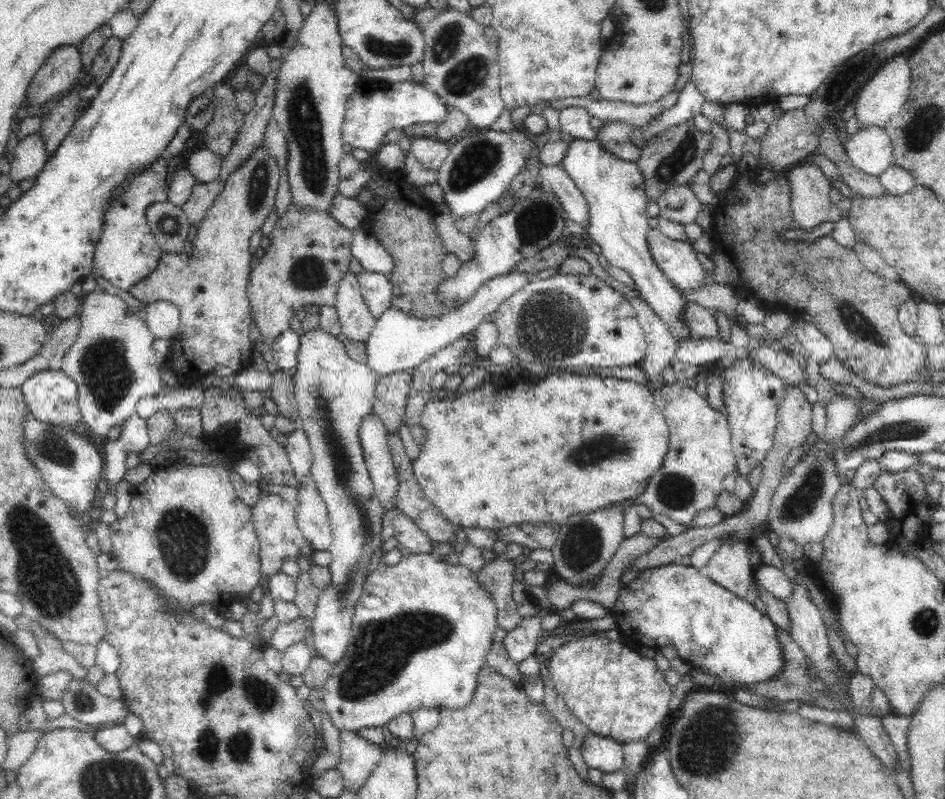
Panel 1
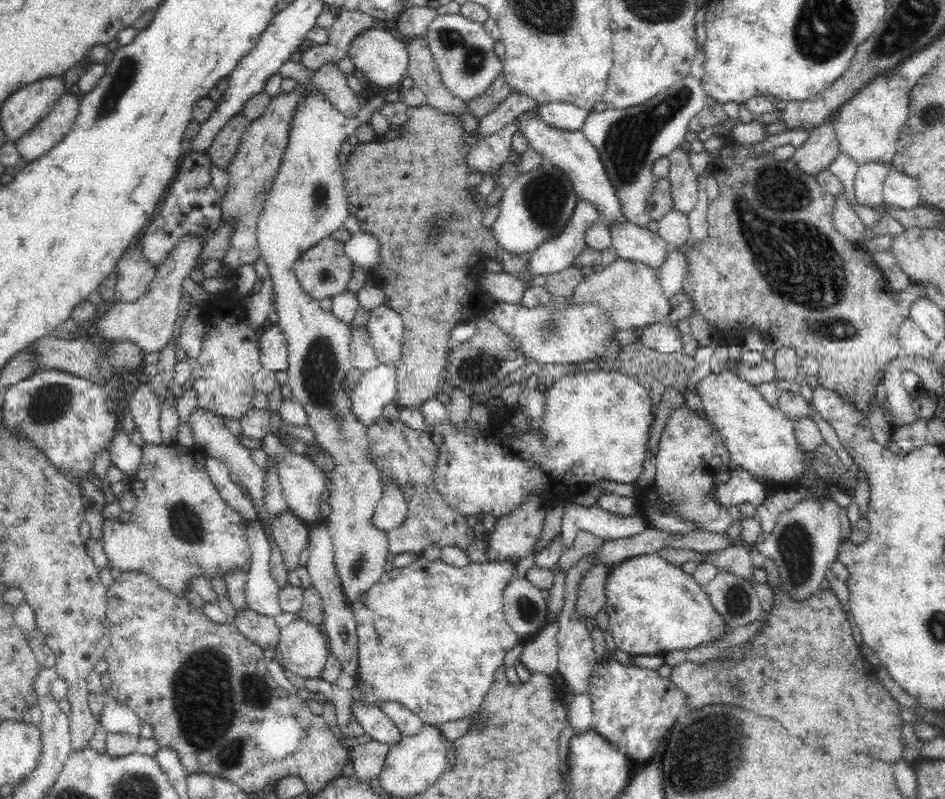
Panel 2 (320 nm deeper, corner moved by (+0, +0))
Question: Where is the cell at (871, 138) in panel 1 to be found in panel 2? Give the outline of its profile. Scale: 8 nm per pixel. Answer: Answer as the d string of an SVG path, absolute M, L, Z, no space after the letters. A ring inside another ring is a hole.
M866 163L858 167L854 178L854 196L858 204L874 209L876 214L886 211L883 184L891 168L882 163Z

